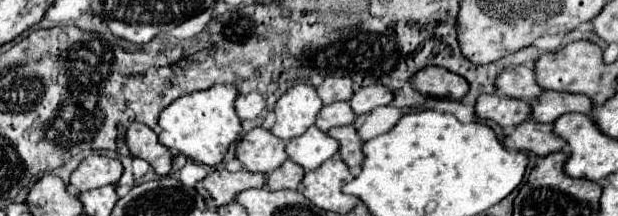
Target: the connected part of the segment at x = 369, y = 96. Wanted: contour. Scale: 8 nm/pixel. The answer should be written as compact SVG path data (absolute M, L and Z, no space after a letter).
M371 84L367 88L359 88L353 98L349 100L355 116L361 114L369 114L371 110L379 108L379 106L387 106L393 100L393 92L387 90L383 84Z

